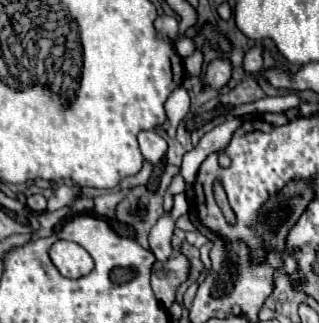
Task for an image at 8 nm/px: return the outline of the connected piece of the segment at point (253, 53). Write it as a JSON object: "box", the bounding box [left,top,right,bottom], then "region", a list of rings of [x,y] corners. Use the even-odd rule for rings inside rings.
{"box":[244,46,262,74],"region":[[[254,46],[244,56],[244,70],[258,74],[262,70],[262,46]]]}

